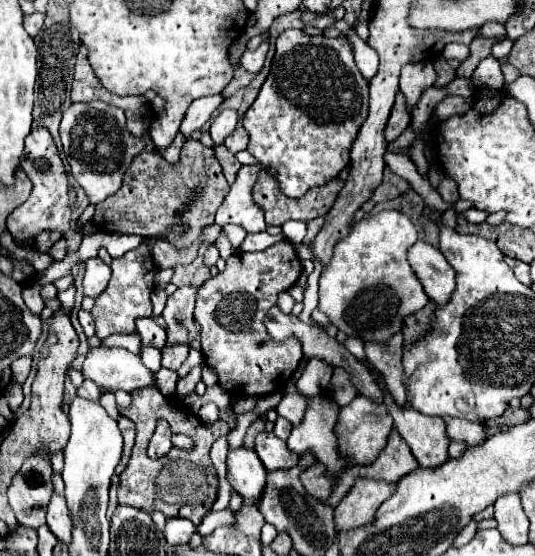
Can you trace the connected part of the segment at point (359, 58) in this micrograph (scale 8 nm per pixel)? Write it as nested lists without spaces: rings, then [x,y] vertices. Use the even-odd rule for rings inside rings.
[[[353,27],[347,29],[347,31],[343,33],[343,37],[347,37],[347,39],[351,41],[357,69],[361,71],[361,75],[363,75],[365,79],[371,79],[371,77],[377,73],[377,63],[379,63],[379,55],[377,55],[377,51],[373,51],[371,45],[369,45],[367,41],[359,39]]]

